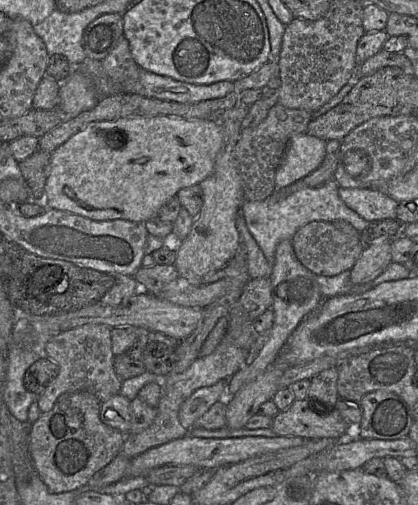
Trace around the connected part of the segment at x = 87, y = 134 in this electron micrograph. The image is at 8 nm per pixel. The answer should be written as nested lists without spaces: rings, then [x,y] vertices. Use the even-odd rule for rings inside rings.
[[[158,115],[91,122],[51,152],[43,203],[46,208],[67,211],[95,221],[124,219],[145,223],[158,217],[161,207],[179,190],[199,184],[210,176],[222,146],[223,130],[216,119]],[[110,132],[114,133],[113,136],[120,134],[122,137],[108,140]]]

